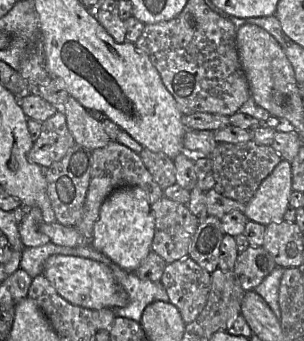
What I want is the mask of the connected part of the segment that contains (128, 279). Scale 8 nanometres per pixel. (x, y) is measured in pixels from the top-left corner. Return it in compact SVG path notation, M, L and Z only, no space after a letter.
M111 260L109 268L120 287L129 294L129 303L123 308L112 308L116 316L122 316L140 322L146 306L155 301L169 302L169 296L159 282L142 280L134 272L129 272Z

